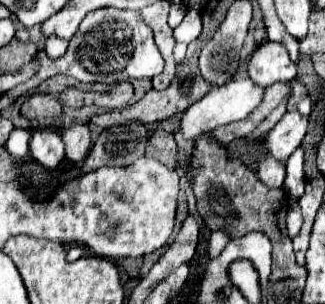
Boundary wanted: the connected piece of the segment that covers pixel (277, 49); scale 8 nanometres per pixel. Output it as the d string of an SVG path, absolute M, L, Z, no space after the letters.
M267 41L259 45L247 61L247 73L259 87L269 87L277 81L293 81L297 75L297 65L289 59L281 43Z

